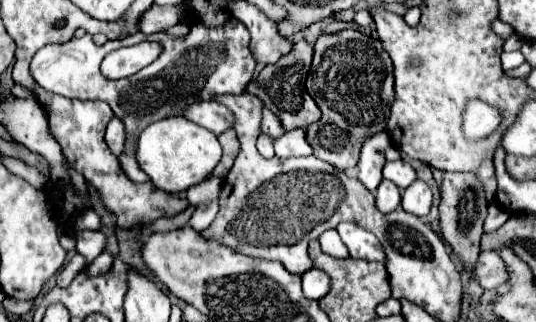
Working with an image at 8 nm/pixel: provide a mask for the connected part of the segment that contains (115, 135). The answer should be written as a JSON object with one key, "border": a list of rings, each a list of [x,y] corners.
{"border":[[[112,117],[112,121],[108,123],[106,143],[114,155],[120,155],[120,151],[124,149],[124,125],[118,117]]]}

